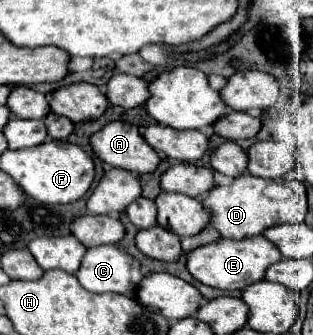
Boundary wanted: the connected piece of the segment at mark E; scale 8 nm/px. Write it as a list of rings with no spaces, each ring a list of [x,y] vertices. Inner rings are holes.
[[[258,235],[252,239],[242,239],[242,241],[218,239],[216,243],[198,247],[192,253],[188,253],[186,267],[188,267],[190,275],[204,285],[210,285],[216,289],[228,289],[228,291],[234,291],[234,289],[242,291],[244,287],[264,279],[266,269],[272,263],[278,263],[278,259],[282,259],[282,253],[278,251],[278,247],[274,247],[274,243],[270,243],[268,239]]]

